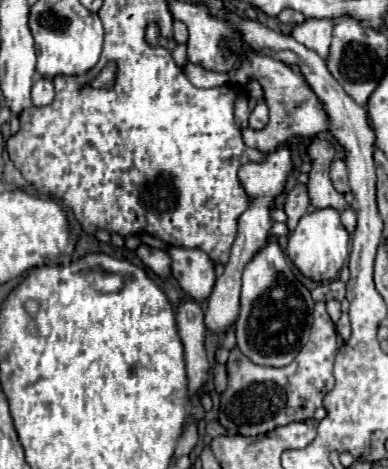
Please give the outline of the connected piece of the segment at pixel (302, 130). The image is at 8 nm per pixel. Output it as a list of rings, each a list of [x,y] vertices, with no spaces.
[[[250,51],[242,65],[236,69],[232,83],[244,87],[248,81],[256,79],[264,87],[264,97],[270,107],[270,121],[264,129],[242,129],[244,143],[252,149],[258,149],[262,153],[274,151],[278,145],[282,145],[292,135],[300,137],[314,137],[320,131],[328,131],[328,115],[324,113],[324,107],[320,105],[314,91],[308,87],[302,75],[296,75],[286,63],[276,61],[268,55],[260,55],[256,51]]]

